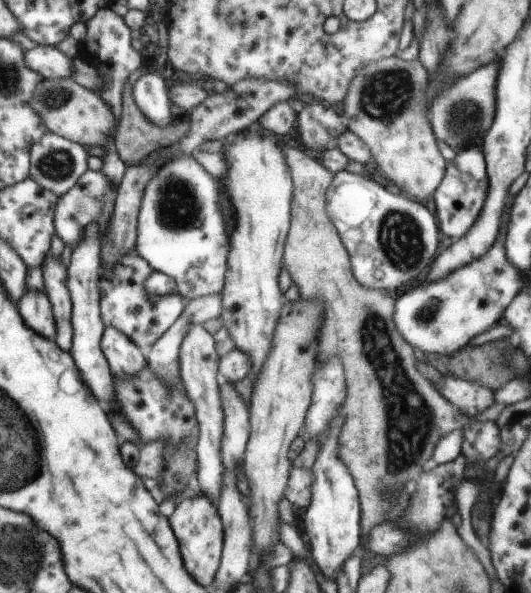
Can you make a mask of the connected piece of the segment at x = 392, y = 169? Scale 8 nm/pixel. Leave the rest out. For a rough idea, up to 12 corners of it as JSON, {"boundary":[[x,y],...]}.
{"boundary":[[370,62],[343,99],[349,130],[418,201],[446,162],[430,128],[429,72]]}

